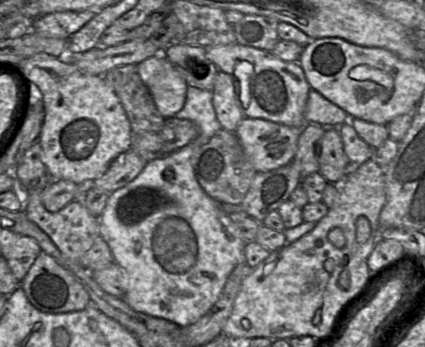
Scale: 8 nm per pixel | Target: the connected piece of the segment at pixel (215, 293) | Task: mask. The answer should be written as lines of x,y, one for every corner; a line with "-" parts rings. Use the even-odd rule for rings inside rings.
188,86
185,105
178,113
175,114
174,117
177,119
190,120
196,124
199,131
197,138
187,146
177,151
148,162
136,179
111,194
103,213
99,217
100,236
110,247
115,262
124,273
126,280
126,291
123,296
124,301
136,312
170,321
177,324
179,327
188,327
195,324
200,318
207,314
207,312
219,299
223,287
233,269
240,262
245,261
245,247
247,243
241,238
240,231
235,221
224,211
222,204
208,196
202,189
196,179
194,169
191,164
191,156
197,148
206,144
211,137
222,129
221,124
217,119
212,99
213,94
211,91

